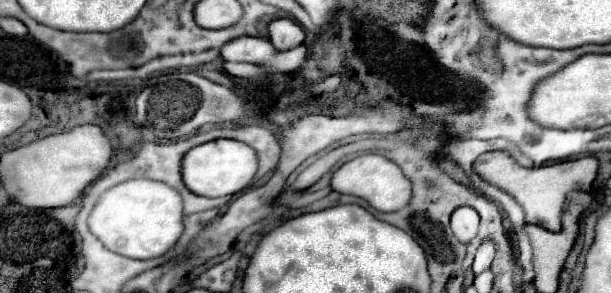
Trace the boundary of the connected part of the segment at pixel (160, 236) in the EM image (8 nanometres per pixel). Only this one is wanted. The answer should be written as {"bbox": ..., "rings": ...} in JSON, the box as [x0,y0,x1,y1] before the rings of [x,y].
{"bbox":[87,179,183,259],"rings":[[[129,179],[107,189],[95,203],[87,219],[89,231],[113,253],[131,259],[151,259],[165,255],[183,233],[181,195],[161,181]]]}

